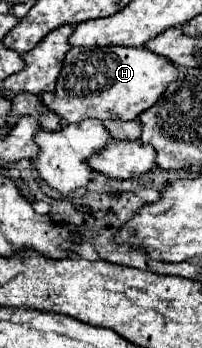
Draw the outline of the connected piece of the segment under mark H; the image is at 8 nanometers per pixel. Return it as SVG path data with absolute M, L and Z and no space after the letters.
M72 47L62 63L54 93L42 93L42 103L60 117L62 125L80 123L84 119L120 119L134 121L142 111L152 107L162 91L174 81L178 69L160 55L144 47Z

